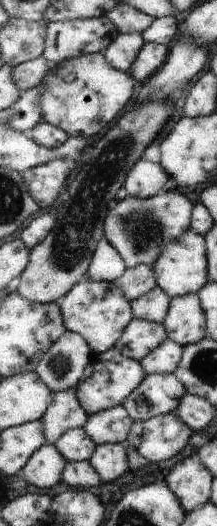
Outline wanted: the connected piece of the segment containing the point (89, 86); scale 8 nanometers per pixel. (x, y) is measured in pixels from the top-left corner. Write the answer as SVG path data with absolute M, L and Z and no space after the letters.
M105 53L84 54L59 64L43 81L41 106L44 120L65 129L71 137L91 140L93 136L106 132L125 106L131 104L135 96L134 76L114 67Z

